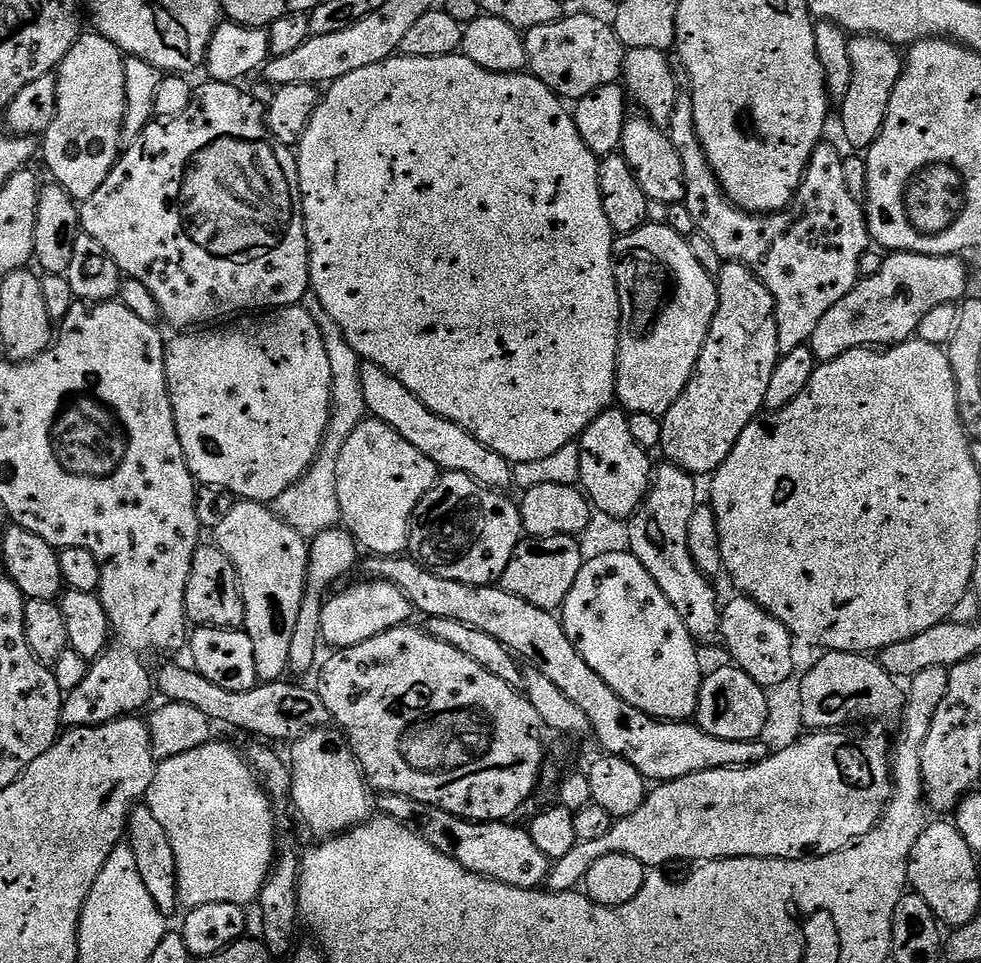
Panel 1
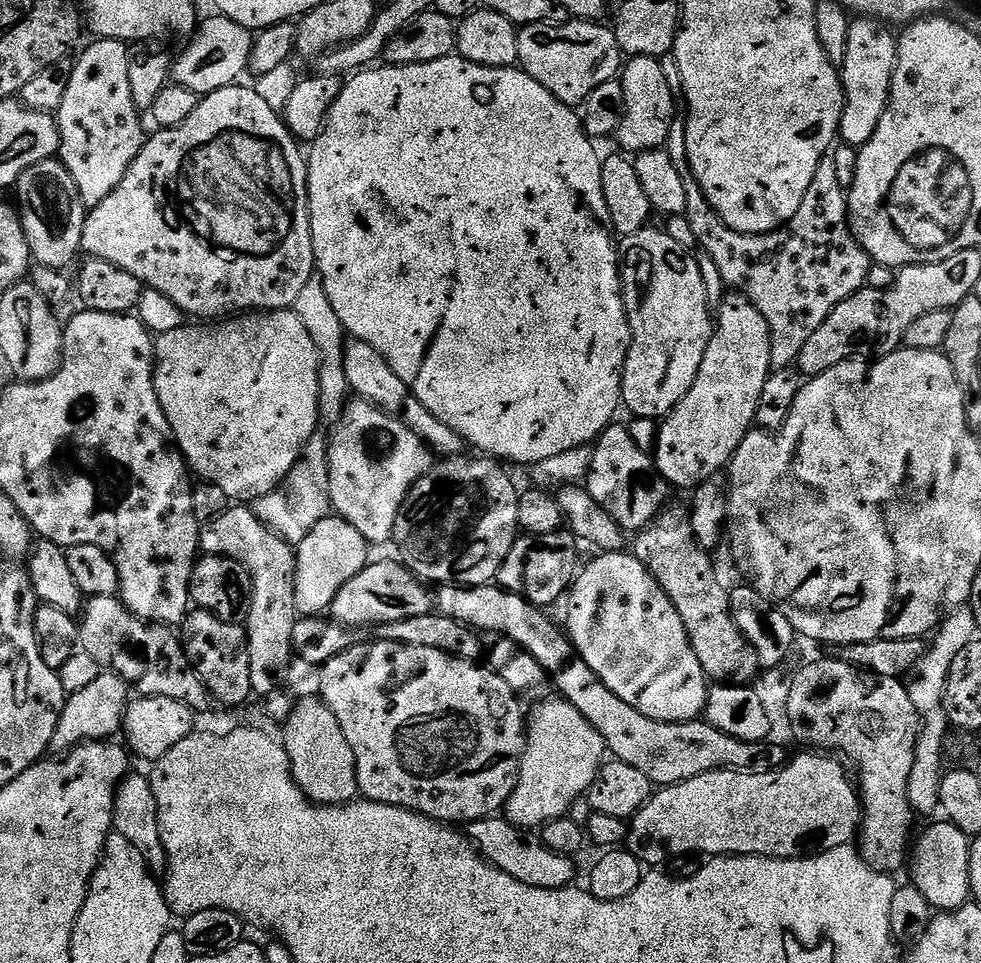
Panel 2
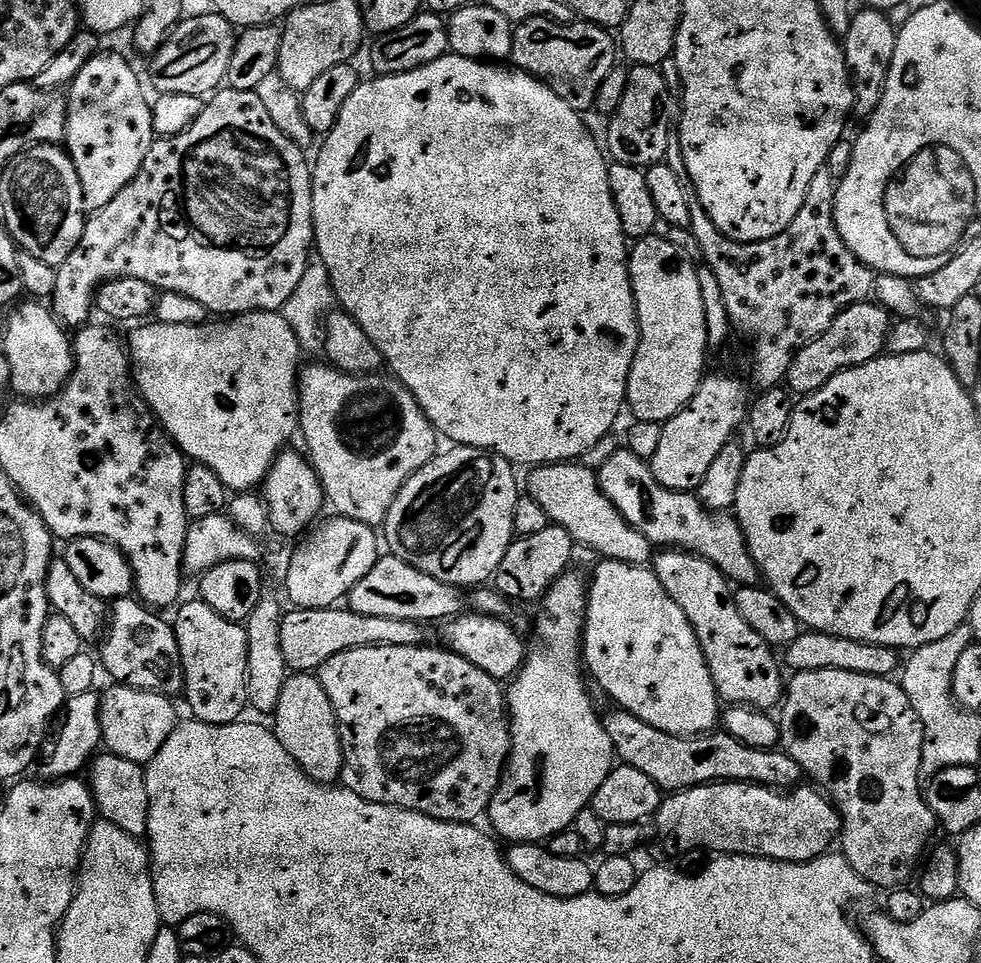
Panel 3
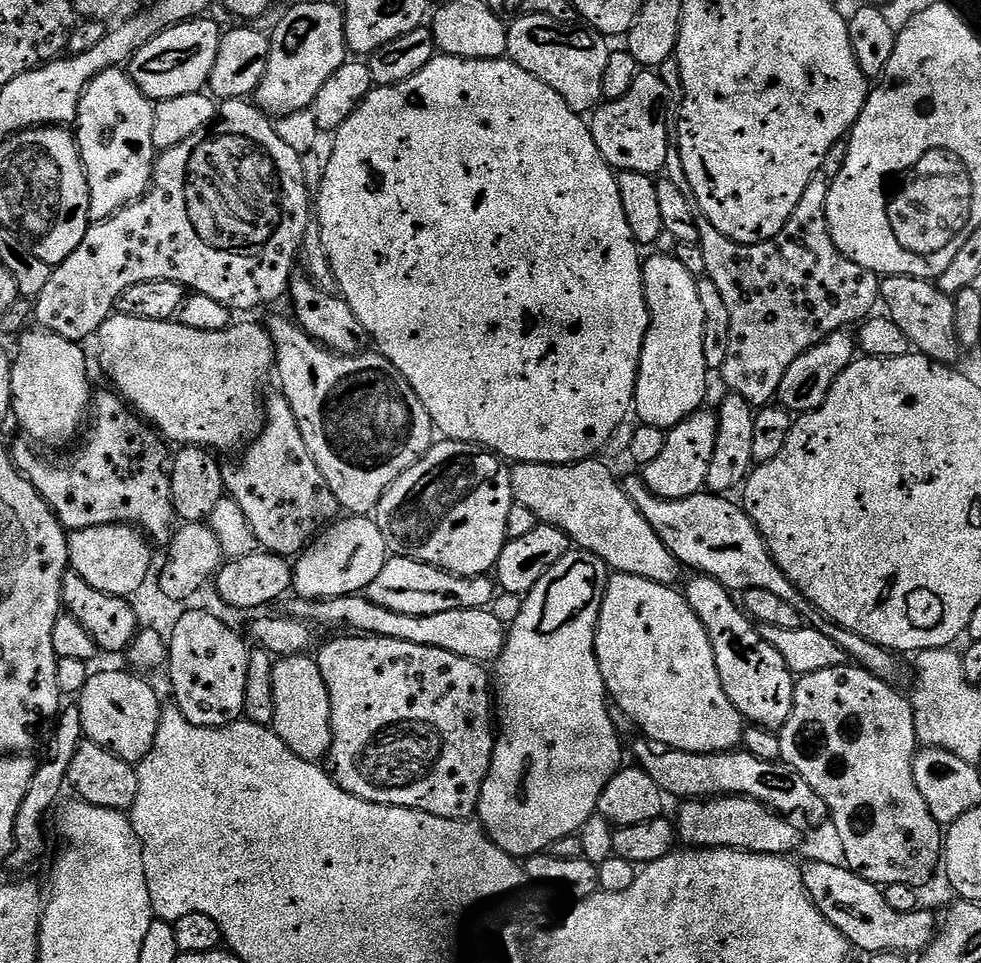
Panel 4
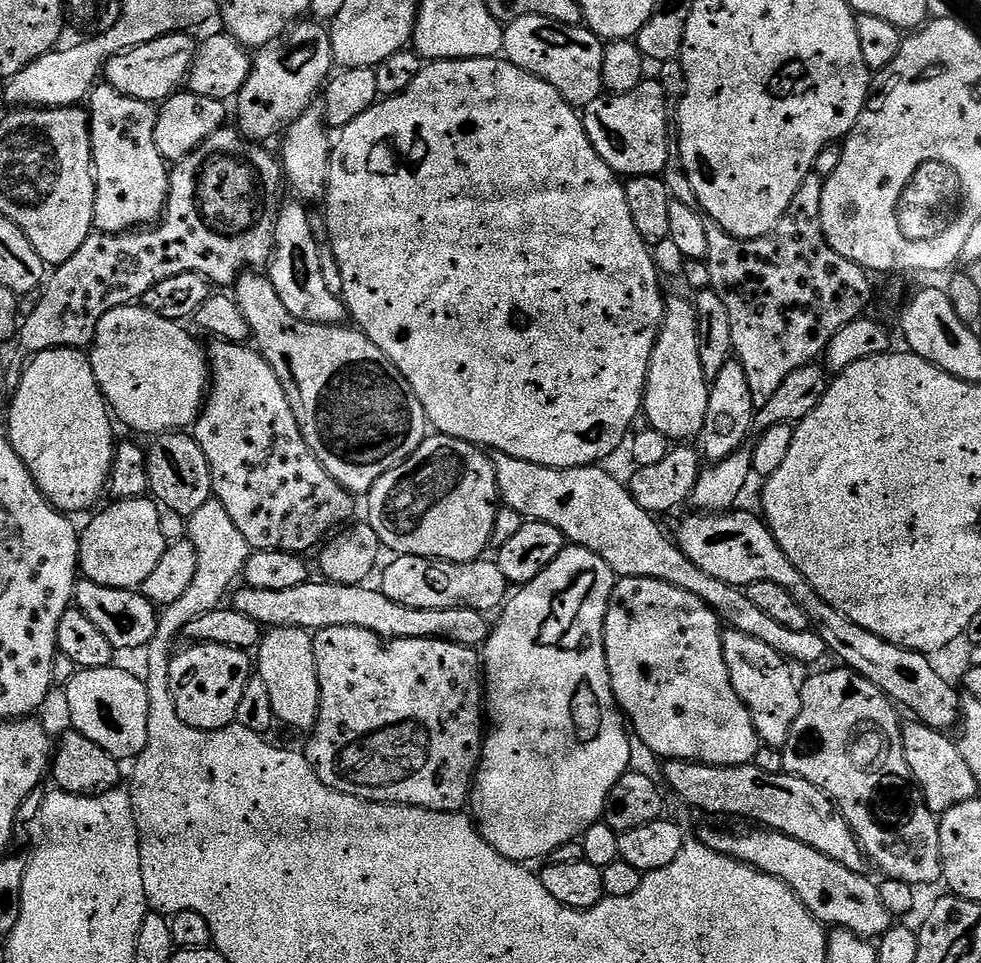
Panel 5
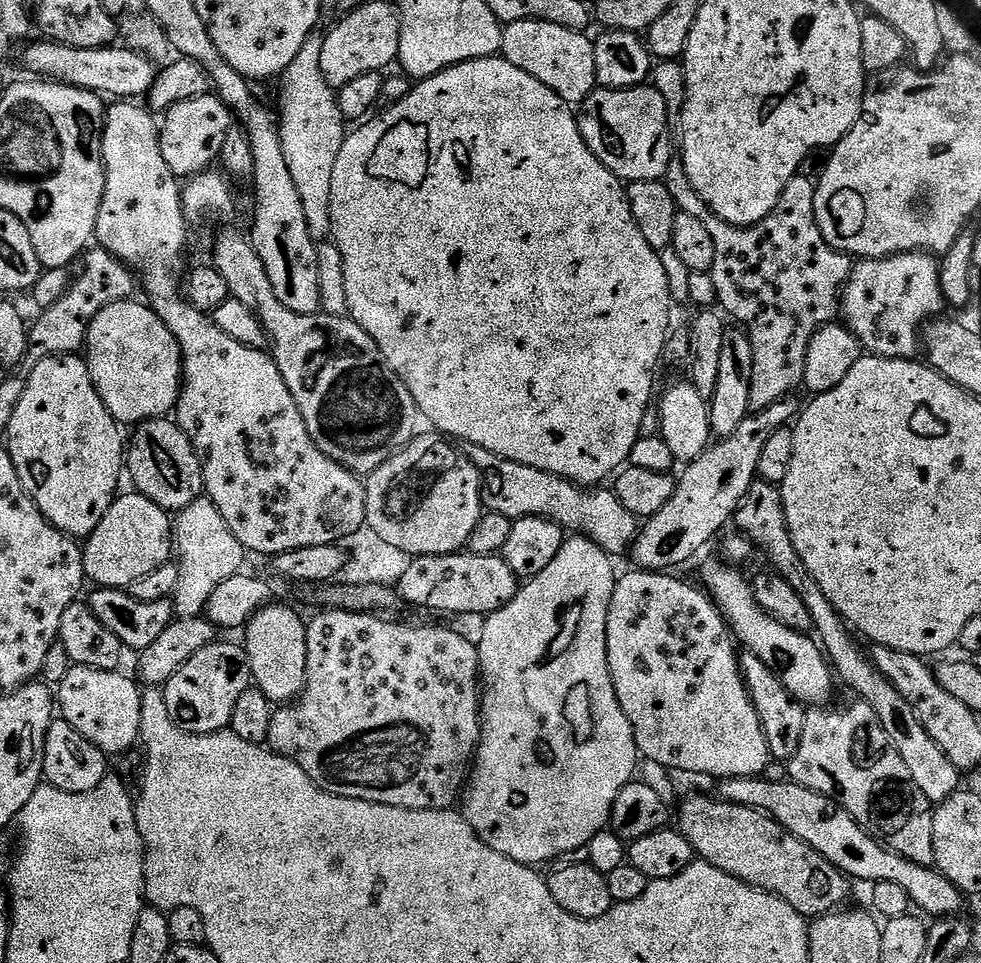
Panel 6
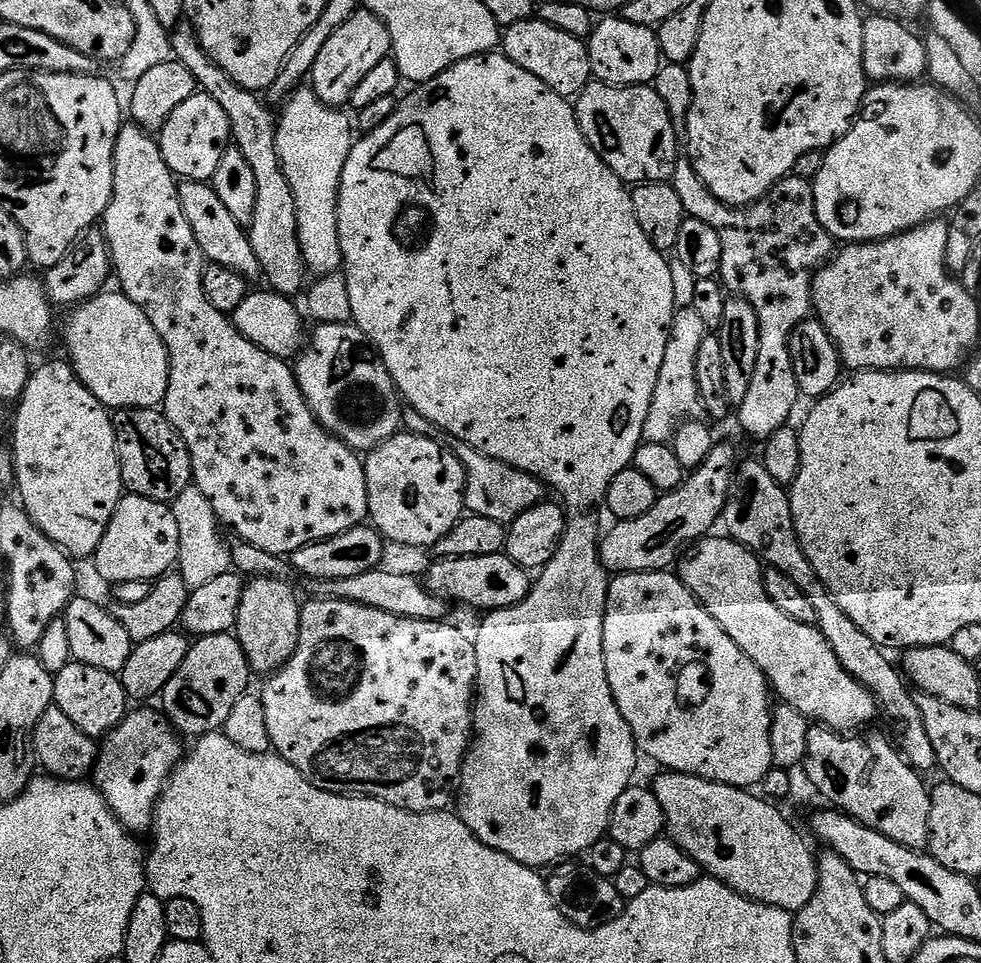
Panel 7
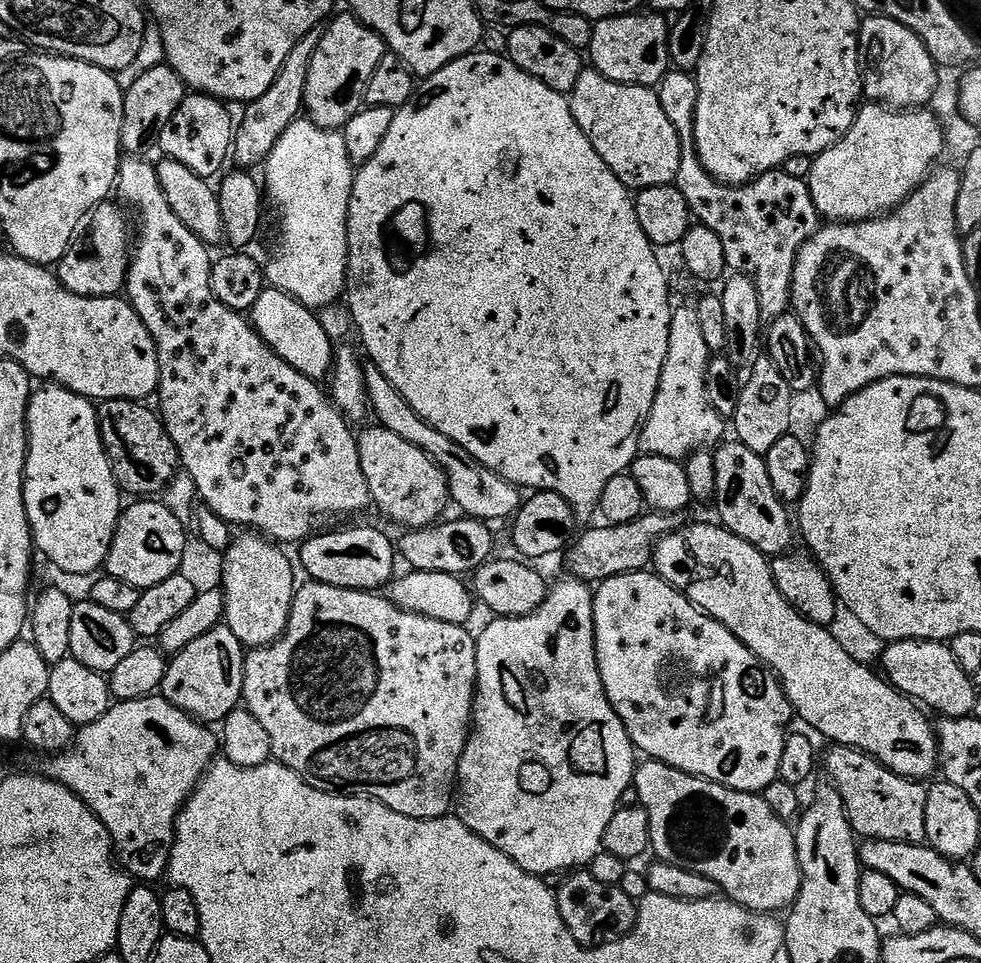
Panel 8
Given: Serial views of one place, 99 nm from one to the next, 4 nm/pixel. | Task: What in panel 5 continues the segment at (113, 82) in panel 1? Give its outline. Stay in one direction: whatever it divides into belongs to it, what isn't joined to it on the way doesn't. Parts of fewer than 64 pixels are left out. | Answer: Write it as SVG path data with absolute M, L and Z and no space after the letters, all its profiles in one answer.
M104 82L92 89L86 111L90 117L88 125L92 131L92 170L96 174L96 197L92 219L95 231L115 234L155 225L163 216L164 208L168 204L170 175L169 161L162 158L154 142L157 109L149 101L130 98Z

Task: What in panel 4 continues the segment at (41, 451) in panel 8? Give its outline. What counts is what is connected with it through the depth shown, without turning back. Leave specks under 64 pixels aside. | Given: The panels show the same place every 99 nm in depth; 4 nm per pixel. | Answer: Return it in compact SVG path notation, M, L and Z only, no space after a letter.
M35 330L36 332L28 332L25 331L23 335L24 337L20 340L20 345L17 346L16 352L14 348L14 359L12 360L12 410L11 415L14 417L14 420L17 420L20 423L20 428L25 437L29 441L35 442L37 445L45 444L48 448L60 448L63 444L68 444L72 439L77 436L81 431L80 423L85 423L86 417L90 412L90 405L94 400L94 391L92 392L92 384L88 381L88 360L84 357L84 352L79 343L75 340L67 340L66 338L62 338L58 334L54 334L53 332L45 332L43 330Z

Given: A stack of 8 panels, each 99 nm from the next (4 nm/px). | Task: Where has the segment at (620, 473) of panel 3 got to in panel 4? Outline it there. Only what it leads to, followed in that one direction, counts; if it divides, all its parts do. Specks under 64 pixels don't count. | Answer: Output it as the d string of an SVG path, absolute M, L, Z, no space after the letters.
M639 475L623 477L622 487L635 504L636 509L654 526L654 534L662 538L662 542L674 554L685 569L696 568L697 573L712 576L724 588L733 594L742 594L746 590L771 590L777 598L790 602L794 610L798 610L801 621L805 625L822 630L826 638L838 642L848 655L853 665L867 670L880 680L895 681L897 657L886 648L880 648L874 642L862 638L845 628L839 628L833 620L828 620L812 605L803 594L796 589L794 582L782 574L778 562L770 554L760 531L754 526L747 512L739 503L736 504L724 494L713 494L707 490L696 492L690 498L667 500L658 498L644 485Z

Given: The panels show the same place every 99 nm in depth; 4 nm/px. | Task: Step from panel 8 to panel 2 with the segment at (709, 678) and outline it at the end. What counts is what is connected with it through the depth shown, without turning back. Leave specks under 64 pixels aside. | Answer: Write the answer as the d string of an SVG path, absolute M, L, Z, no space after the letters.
M631 551L600 552L579 569L567 593L566 631L576 652L597 678L638 714L684 724L703 717L710 681L690 646L686 626L662 586Z

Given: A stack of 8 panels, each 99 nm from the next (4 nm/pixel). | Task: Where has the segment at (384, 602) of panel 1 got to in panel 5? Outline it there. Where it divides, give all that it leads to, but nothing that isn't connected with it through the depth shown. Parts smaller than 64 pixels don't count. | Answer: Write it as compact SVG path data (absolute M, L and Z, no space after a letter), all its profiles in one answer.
M396 556L389 562L378 588L391 601L406 607L416 607L418 610L469 608L483 614L491 614L492 611L495 613L510 596L506 574L502 574L502 570L492 558L455 564L421 556Z

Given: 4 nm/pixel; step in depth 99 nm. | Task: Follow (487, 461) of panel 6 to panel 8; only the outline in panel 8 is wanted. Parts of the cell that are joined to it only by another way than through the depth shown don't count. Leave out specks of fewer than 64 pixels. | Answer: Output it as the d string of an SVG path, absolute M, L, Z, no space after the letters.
M371 362L364 364L364 377L370 412L373 417L376 415L375 423L381 428L391 430L393 434L398 434L398 438L410 442L410 446L418 446L418 450L425 452L444 471L444 477L448 479L451 503L457 504L464 511L461 513L465 517L485 522L493 522L492 520L508 522L515 517L522 503L521 489L506 482L506 478L494 474L494 470L482 466L482 462L478 462L474 454L466 454L466 450L462 450L462 446L458 446L454 438L446 438L446 434L434 430L434 426L423 420L414 410L414 406L410 406L410 402L406 402L406 398L402 398L402 394L398 394L394 386L390 386L390 378L386 378L386 374L382 374L382 370L378 370L376 364Z

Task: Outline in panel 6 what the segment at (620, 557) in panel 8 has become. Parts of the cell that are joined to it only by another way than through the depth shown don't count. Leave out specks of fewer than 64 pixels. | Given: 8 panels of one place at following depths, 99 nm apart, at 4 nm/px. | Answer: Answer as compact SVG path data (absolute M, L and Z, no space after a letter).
M796 398L779 400L774 402L774 406L766 406L766 410L752 412L734 434L717 439L715 443L707 448L699 458L692 461L683 469L684 473L679 473L674 498L658 510L658 514L647 517L643 521L642 527L636 533L636 541L630 549L630 557L637 569L649 572L664 572L665 570L676 570L679 564L684 564L695 552L700 552L727 524L733 523L738 506L742 498L750 490L752 481L758 476L758 458L762 458L762 446L766 446L766 441L773 434L778 434L778 430L789 427L795 421L801 411L801 401Z

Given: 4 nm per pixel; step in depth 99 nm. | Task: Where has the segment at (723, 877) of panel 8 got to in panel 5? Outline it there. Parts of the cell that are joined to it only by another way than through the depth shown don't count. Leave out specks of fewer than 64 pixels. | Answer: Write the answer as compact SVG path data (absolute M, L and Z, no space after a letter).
M704 828L698 833L698 839L701 844L718 854L734 858L786 882L790 890L794 890L796 897L804 903L806 910L810 910L814 919L825 926L831 926L833 929L844 928L847 932L853 932L854 935L863 938L879 938L893 927L894 917L886 910L886 906L882 906L880 889L875 883L871 884L867 880L867 875L846 870L846 866L834 862L834 858L826 858L826 854L814 850L814 846L806 846L806 842L798 842L798 838L790 838L786 834L771 830L752 831L756 832L719 832L716 828Z

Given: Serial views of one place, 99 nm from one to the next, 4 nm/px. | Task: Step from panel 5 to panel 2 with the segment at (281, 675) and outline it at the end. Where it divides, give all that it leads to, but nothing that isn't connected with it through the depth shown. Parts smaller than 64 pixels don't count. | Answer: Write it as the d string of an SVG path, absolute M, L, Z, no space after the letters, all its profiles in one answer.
M312 696L306 697L305 700L297 699L292 705L288 719L282 724L282 743L292 767L292 777L308 799L317 806L347 804L358 796L354 750L350 750L350 742L346 742L346 734L342 734L338 718L334 718L323 700Z

